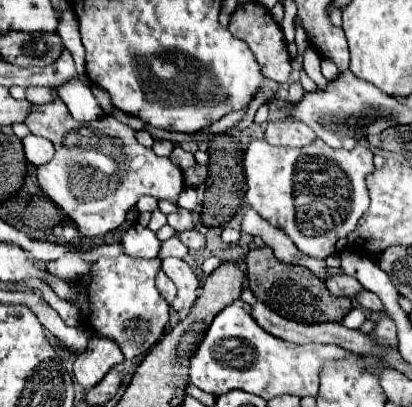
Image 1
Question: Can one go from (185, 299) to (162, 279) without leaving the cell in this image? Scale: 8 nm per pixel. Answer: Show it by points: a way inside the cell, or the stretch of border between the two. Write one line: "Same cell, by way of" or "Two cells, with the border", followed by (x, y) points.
Two cells, with the border (160, 268), (165, 272), (165, 275), (167, 275), (167, 277), (169, 277), (169, 279), (173, 281), (176, 287), (176, 297), (170, 304)

